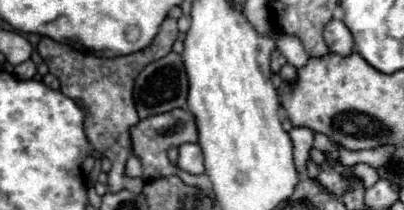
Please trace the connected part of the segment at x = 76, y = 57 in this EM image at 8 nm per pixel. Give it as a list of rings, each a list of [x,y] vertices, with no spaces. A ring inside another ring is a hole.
[[[168,16],[160,24],[158,34],[154,36],[154,40],[148,48],[144,48],[142,52],[134,52],[134,54],[126,54],[126,56],[118,56],[118,58],[92,56],[90,52],[82,52],[70,44],[60,44],[52,38],[42,38],[38,42],[38,54],[48,64],[50,72],[60,80],[60,84],[62,84],[60,90],[66,96],[72,96],[76,102],[82,104],[84,130],[86,130],[90,144],[112,162],[112,170],[108,174],[110,192],[130,190],[132,194],[140,194],[140,190],[144,186],[142,178],[124,176],[124,164],[132,150],[132,144],[128,140],[128,130],[138,122],[138,114],[136,114],[136,108],[132,102],[132,80],[140,74],[140,68],[144,68],[148,62],[166,56],[172,50],[176,36],[178,36],[176,20]]]

